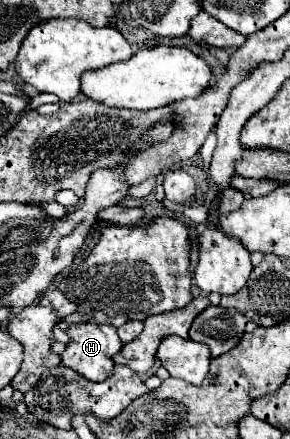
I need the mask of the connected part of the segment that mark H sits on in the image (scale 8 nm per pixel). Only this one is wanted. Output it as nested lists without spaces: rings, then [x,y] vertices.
[[[79,322],[67,332],[71,342],[61,354],[61,364],[77,370],[93,382],[103,382],[113,370],[113,354],[123,346],[117,328],[111,324]]]

